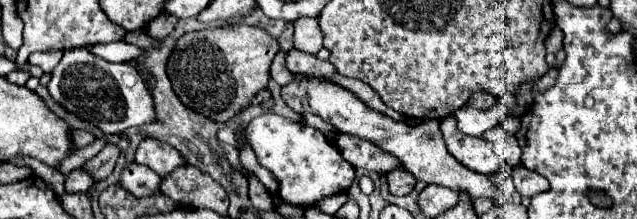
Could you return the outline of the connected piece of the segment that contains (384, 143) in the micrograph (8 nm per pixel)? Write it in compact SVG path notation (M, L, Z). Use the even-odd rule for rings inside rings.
M294 78L290 84L282 86L282 100L286 106L296 110L298 114L316 114L322 120L334 124L340 132L352 134L358 138L364 138L384 152L396 156L400 162L404 162L404 168L414 174L416 180L422 180L426 184L440 184L448 186L452 190L464 190L472 198L494 198L502 202L500 192L496 186L490 182L488 176L478 174L474 170L468 170L462 166L456 158L446 148L444 136L440 132L440 122L438 120L426 120L416 126L408 126L406 122L396 122L388 116L382 116L374 110L370 110L354 92L342 88L340 84L334 84L324 78Z

